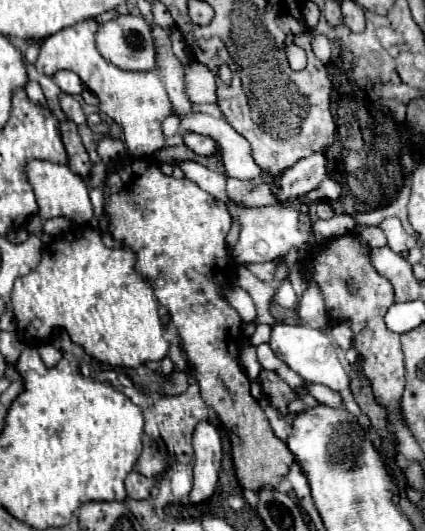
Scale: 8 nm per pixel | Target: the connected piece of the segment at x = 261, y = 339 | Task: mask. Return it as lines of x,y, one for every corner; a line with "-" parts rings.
258,325
254,335
250,337
250,343
252,345
260,345
260,343
266,343
270,339
270,333
272,333
272,327
270,325

